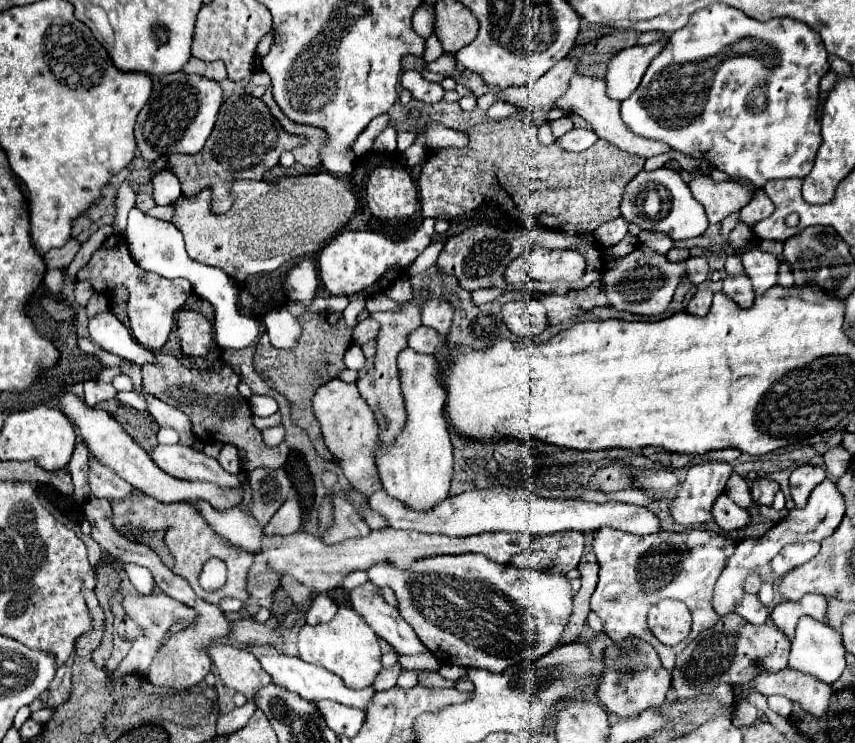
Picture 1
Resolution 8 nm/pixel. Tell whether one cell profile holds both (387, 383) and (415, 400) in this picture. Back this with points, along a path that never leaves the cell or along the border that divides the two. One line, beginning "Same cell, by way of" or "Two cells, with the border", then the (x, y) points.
Two cells, with the border (375, 459), (379, 459), (380, 456), (383, 456), (395, 444), (395, 441), (403, 433), (407, 424), (408, 413), (397, 367), (398, 354), (407, 347)

